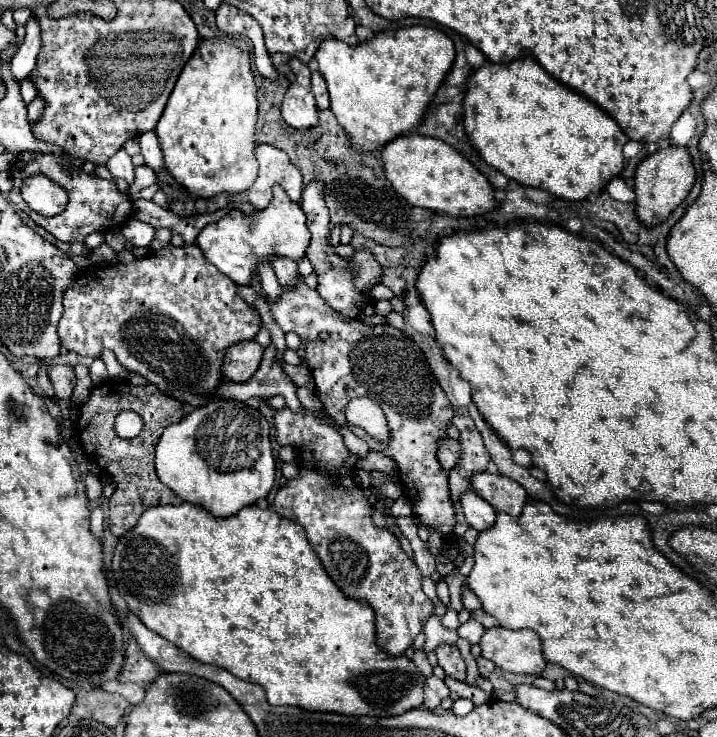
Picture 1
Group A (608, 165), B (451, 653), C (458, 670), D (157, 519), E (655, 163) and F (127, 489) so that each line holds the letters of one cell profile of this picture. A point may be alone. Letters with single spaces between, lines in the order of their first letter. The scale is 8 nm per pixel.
A
B C
D
E
F

